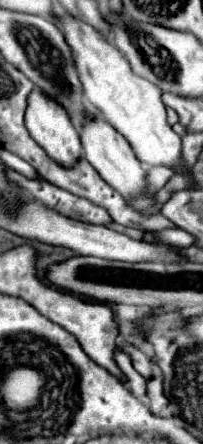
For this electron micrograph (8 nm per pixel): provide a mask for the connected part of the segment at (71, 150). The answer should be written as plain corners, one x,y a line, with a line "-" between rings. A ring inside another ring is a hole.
34,88
34,92
30,94
30,100
28,100
26,128
28,128
30,136
36,140
36,144
42,146
42,150
56,164
60,164
64,168
72,168
80,160
80,156
82,156
80,134
70,124
70,118
66,116
66,112
62,112
62,106
60,104
54,104
54,100
46,100
46,96
42,96
42,92
38,92
38,88

